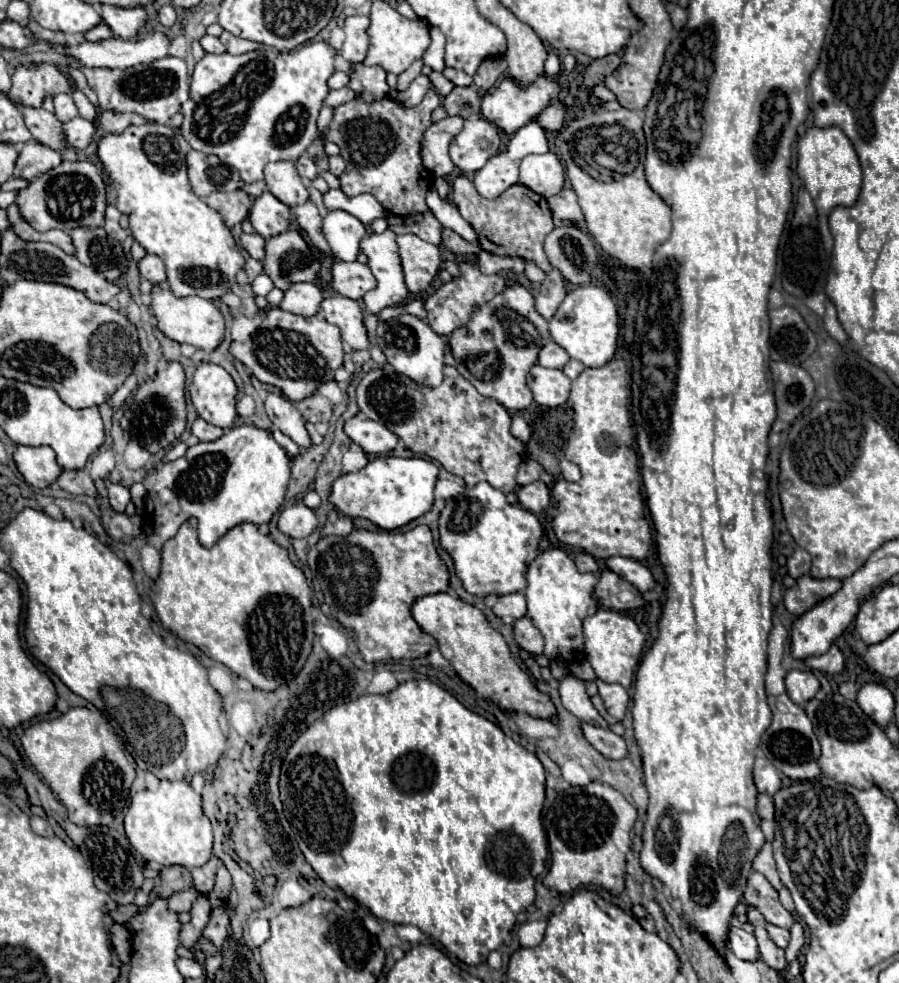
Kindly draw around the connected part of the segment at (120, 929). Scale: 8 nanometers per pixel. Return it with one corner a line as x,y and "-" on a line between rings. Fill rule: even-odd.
112,922
112,926
110,926
110,936
112,936
112,948
116,950
120,962
122,962
122,964
128,964
128,962
130,962
130,950
132,950
132,948
130,948
132,936
130,936
128,928
126,928
124,924
120,924
120,922

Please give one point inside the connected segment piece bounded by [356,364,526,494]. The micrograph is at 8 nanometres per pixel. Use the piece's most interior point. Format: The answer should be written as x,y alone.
469,434

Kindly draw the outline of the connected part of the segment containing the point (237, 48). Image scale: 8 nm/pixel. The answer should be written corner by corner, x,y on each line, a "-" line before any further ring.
224,32
220,36
220,40
226,46
226,52
230,52
230,54
244,54
244,52
252,52
252,50
262,50
264,48
264,44
260,44
260,42
244,40
244,38
238,38
238,36
230,34
230,32

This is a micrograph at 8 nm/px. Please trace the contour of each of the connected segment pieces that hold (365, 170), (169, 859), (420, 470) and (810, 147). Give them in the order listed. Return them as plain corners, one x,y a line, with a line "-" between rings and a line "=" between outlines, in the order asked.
428,90
424,100
414,108
404,108
392,98
376,102
350,100
338,106
326,140
338,144
340,156
346,162
346,172
340,176
342,192
348,196
368,192
390,214
404,218
426,212
428,206
424,198
432,186
432,174
424,168
420,150
422,136
432,124
430,116
438,106
440,98
434,90
=
164,780
158,790
134,794
124,816
124,828
130,844
146,858
162,866
180,864
184,868
204,866
212,856
212,826
202,808
202,796
186,780
=
376,456
370,460
368,466
364,466
358,472
352,474
344,474
340,476
334,484
332,484
332,494
330,494
330,502
336,504
336,508
340,512
344,512
346,516
352,518
368,518
374,524
378,524
384,530
394,530
400,528
404,524
408,524
410,520
426,514
432,508
434,502
434,484
438,478
438,466
430,460
424,458
396,458
396,456
=
810,128
798,140
796,172
808,188
820,216
828,216
836,206
852,206
860,194
862,170
854,146
840,128

